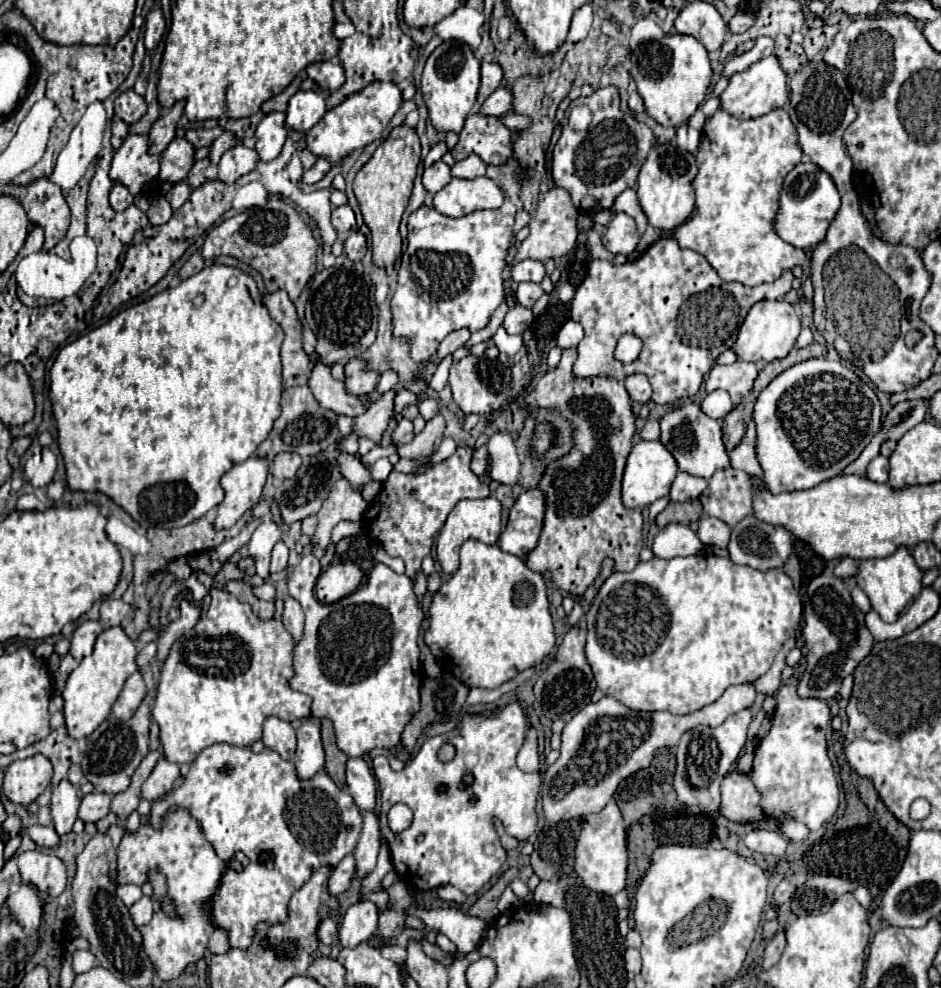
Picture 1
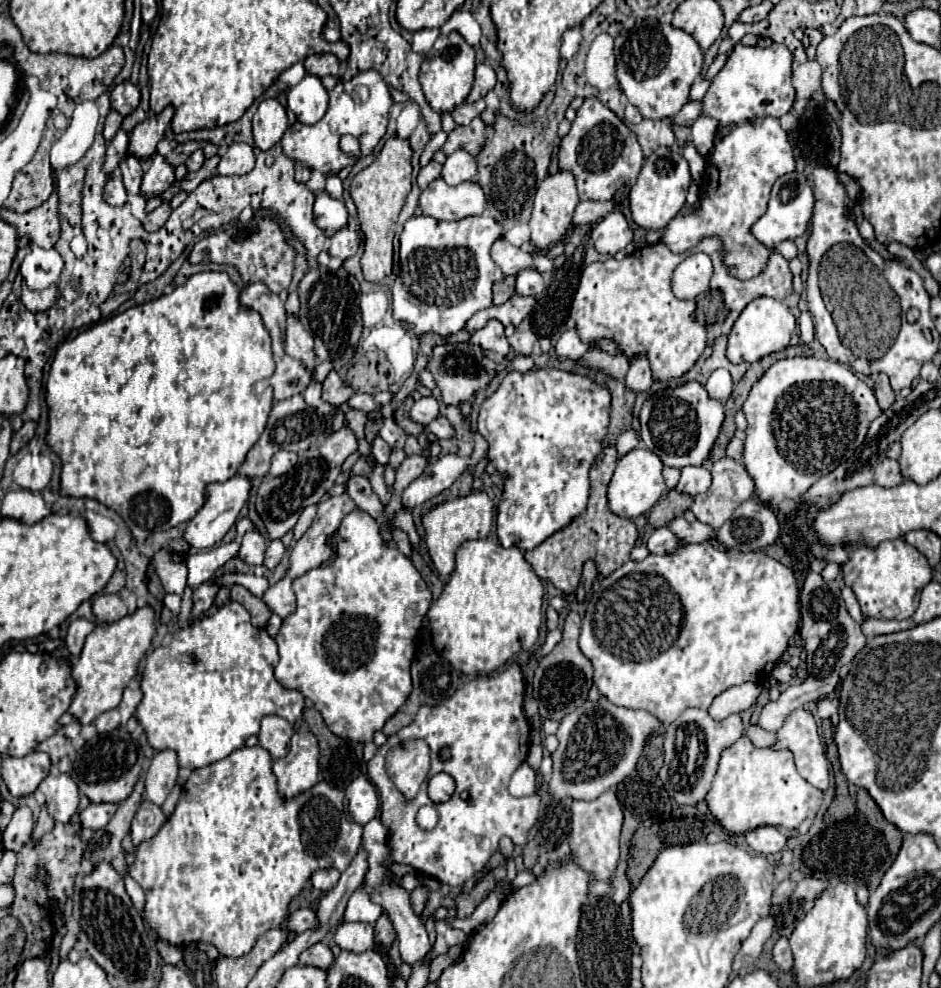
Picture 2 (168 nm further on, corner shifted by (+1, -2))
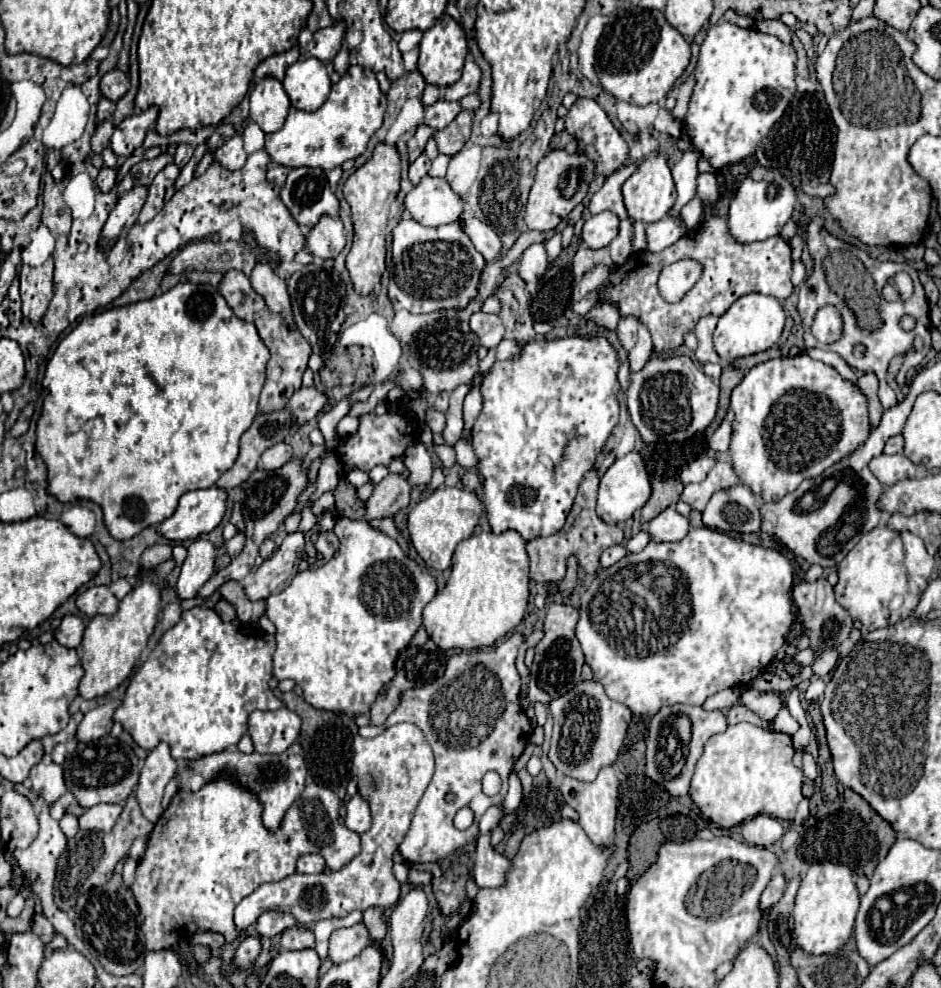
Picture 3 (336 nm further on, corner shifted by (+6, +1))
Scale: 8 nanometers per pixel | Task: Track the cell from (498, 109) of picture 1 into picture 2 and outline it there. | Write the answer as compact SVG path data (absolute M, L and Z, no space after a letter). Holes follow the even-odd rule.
M484 99L482 101L476 101L476 103L472 103L472 105L460 105L458 109L454 109L454 113L452 113L452 117L454 117L454 121L458 123L458 125L468 125L474 117L478 117L482 111L484 111L484 107L486 107L486 103L484 103Z

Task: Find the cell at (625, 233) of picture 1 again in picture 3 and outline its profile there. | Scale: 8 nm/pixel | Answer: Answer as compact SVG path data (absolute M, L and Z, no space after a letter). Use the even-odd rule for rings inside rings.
M601 212L601 214L593 214L585 220L581 238L589 248L597 250L597 248L609 246L609 242L617 236L617 230L619 230L617 214Z

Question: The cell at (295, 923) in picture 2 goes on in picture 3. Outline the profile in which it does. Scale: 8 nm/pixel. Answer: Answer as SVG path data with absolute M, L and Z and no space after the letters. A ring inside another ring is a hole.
M265 912L257 918L255 922L255 932L261 936L261 938L273 938L277 934L281 934L281 930L289 928L289 926L295 926L297 920L291 916L291 914L285 914L285 912Z

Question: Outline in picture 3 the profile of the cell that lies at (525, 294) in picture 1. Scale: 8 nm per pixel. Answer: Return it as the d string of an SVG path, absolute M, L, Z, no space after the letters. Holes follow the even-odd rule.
M543 242L531 244L523 252L521 266L519 266L519 276L525 282L531 282L531 280L539 280L545 274L545 270L547 270L547 250L545 250L545 244Z

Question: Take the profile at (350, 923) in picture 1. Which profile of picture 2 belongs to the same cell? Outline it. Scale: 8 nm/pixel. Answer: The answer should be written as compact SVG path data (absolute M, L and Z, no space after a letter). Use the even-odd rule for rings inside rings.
M342 921L336 927L334 941L340 945L340 949L362 953L374 945L374 925L362 923L362 921L356 921L356 923Z

